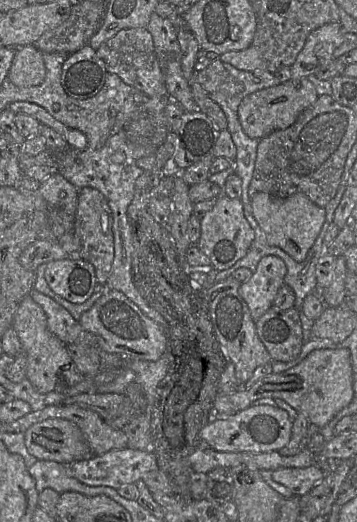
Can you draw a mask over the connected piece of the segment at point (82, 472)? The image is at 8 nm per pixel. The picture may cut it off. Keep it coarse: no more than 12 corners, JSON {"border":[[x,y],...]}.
{"border":[[125,447],[67,463],[84,484],[117,489],[158,465],[152,450]]}

